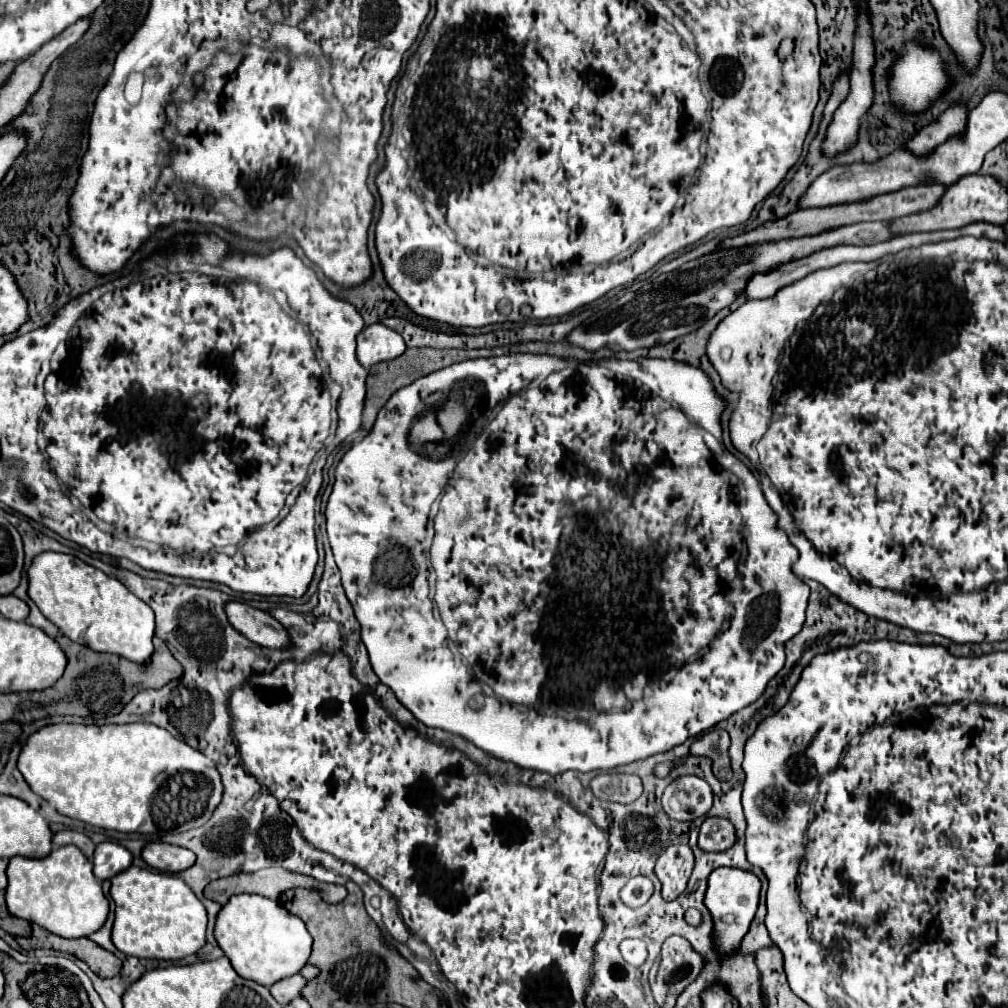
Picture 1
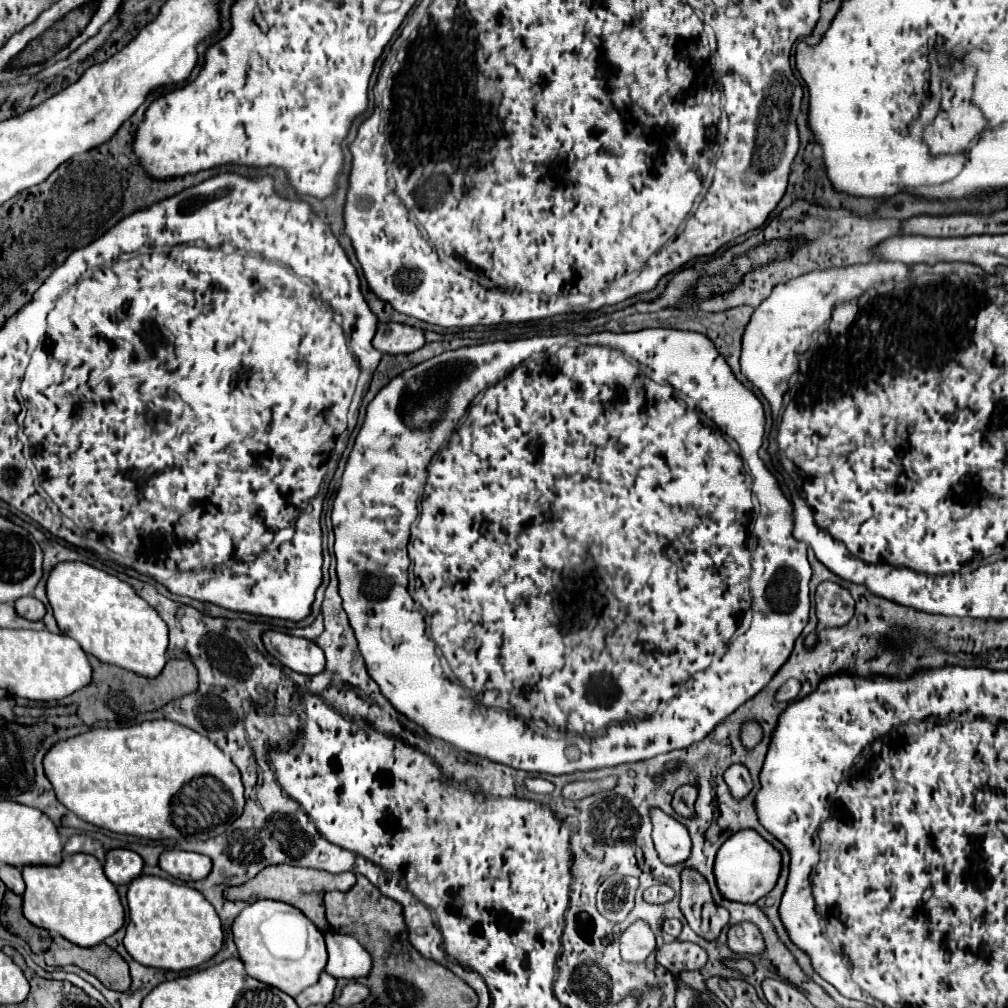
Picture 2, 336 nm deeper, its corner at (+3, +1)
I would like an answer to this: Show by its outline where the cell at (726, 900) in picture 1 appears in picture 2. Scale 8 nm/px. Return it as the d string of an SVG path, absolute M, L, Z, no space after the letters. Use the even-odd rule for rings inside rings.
M740 830L732 838L728 838L718 850L714 874L724 898L732 902L752 904L764 898L776 886L780 868L782 868L782 856L770 842L766 842L758 832Z

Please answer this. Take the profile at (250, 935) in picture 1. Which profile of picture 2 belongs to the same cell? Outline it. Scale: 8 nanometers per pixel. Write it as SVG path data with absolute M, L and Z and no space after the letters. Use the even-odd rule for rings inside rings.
M256 900L248 908L244 908L242 914L234 920L232 932L234 932L234 942L238 946L238 952L240 952L240 960L246 966L246 972L252 978L256 978L268 986L280 988L282 992L286 992L292 998L296 998L304 988L316 984L316 980L320 978L320 974L324 972L324 966L328 962L324 932L320 928L316 928L298 908L294 908L286 902Z

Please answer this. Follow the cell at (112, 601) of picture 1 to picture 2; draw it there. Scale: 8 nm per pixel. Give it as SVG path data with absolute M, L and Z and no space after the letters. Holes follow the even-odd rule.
M62 562L50 572L46 594L60 630L78 640L86 654L146 678L156 678L162 672L168 626L130 584L84 562Z

